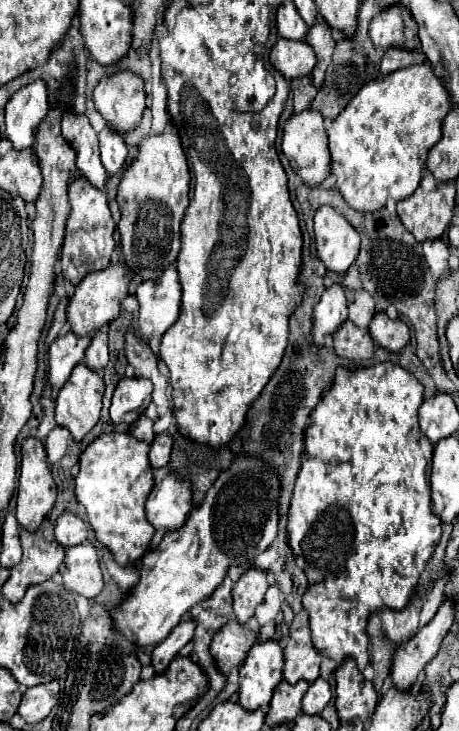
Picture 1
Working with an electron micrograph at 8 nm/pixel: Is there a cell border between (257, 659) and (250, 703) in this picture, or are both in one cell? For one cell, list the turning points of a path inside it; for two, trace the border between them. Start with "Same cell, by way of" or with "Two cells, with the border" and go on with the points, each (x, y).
Same cell, by way of (264, 665), (264, 695)

